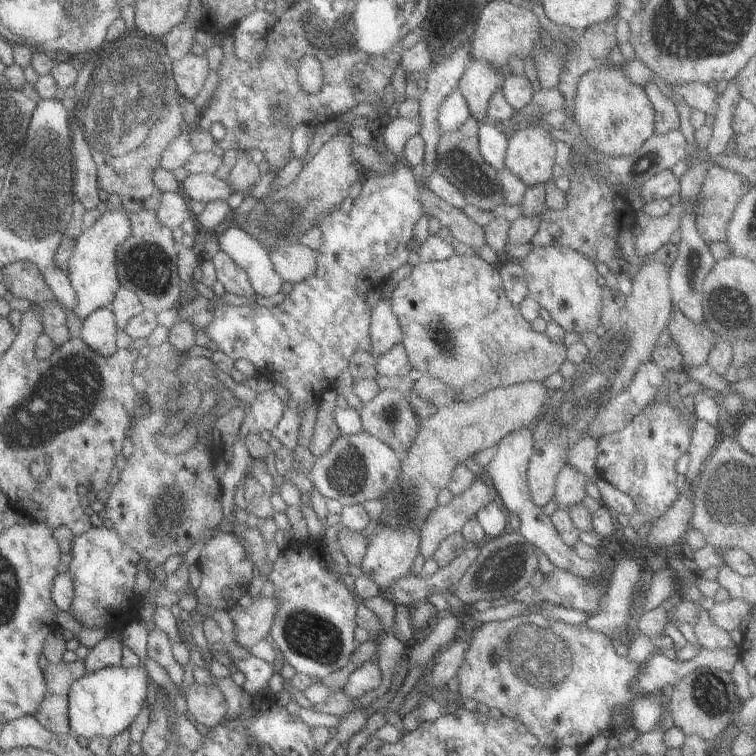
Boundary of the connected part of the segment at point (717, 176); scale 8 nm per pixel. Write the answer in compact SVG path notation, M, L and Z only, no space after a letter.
M714 162L705 170L703 184L695 198L694 225L699 236L706 243L724 242L727 223L737 202L749 190L750 185L745 177L735 174L735 171L722 168Z

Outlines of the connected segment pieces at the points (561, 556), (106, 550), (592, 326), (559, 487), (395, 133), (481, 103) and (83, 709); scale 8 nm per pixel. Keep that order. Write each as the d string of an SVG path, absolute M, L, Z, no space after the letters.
M531 426L521 427L513 430L499 439L499 442L495 444L493 457L483 467L483 477L493 488L493 493L497 496L498 503L503 507L507 514L513 514L519 518L519 526L517 526L517 532L527 541L529 544L533 544L539 549L555 569L562 569L573 576L579 576L583 580L596 580L600 579L601 564L598 559L583 560L580 559L572 547L567 546L559 534L555 532L553 524L549 520L548 516L545 516L541 512L541 507L535 506L529 498L529 492L527 490L525 471L527 463L529 462L530 454L532 453L532 431Z
M104 526L91 527L71 540L67 574L71 576L73 596L68 613L82 628L105 628L105 632L121 632L121 628L132 621L138 612L140 601L133 596L133 583L137 576L136 564L140 556L119 540L113 529Z
M531 246L530 250L518 259L528 288L527 297L547 311L551 321L567 332L581 334L596 331L601 326L602 287L597 285L597 273L591 259L584 257L566 246Z
M565 465L555 477L553 486L553 502L559 509L568 508L583 500L585 494L585 482L587 476L577 472L575 468Z
M412 115L409 118L395 117L392 118L383 128L383 133L380 138L386 152L393 154L396 158L400 158L405 146L405 142L410 136L417 133L419 130L419 117Z
M471 59L467 61L456 88L465 99L469 116L479 124L481 119L486 118L487 101L500 88L503 79L503 74L495 72L487 62Z
M142 666L105 667L86 672L69 685L67 720L69 733L75 737L91 739L103 736L109 739L129 728L143 706L150 700L154 684Z

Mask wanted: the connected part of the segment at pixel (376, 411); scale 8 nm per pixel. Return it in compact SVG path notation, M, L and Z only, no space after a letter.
M389 388L379 390L371 400L363 403L358 415L360 416L361 431L382 440L385 446L392 448L400 457L407 452L419 432L419 422L407 402L406 395L397 390L389 390Z

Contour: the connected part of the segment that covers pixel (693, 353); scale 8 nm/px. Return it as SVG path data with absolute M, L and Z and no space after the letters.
M673 307L666 327L681 354L683 368L701 366L706 362L709 350L713 348L713 332L703 322L691 322Z

